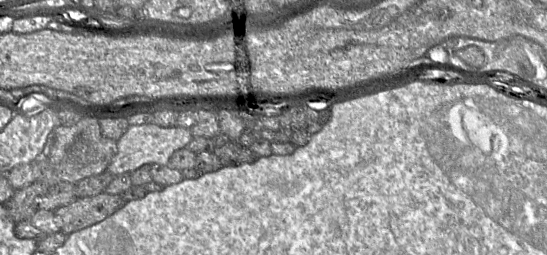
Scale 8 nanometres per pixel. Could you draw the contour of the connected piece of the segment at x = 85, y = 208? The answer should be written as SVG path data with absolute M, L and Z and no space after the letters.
M102 192L95 196L77 198L55 210L61 219L61 230L67 236L104 221L125 204L120 194Z

